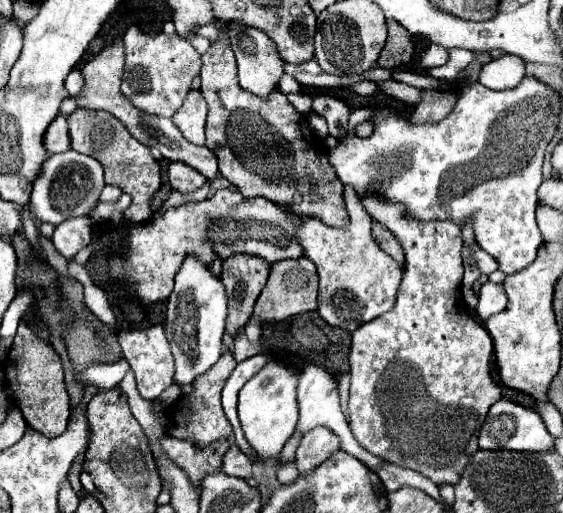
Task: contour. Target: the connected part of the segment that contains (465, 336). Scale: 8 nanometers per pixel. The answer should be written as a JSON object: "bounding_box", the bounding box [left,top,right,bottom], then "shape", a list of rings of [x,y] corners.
{"bounding_box":[350,196,500,486],"shape":[[[360,196],[362,206],[368,210],[368,214],[380,222],[382,226],[386,226],[402,244],[404,252],[406,252],[406,272],[398,290],[398,300],[396,306],[374,318],[372,322],[362,324],[360,328],[356,328],[352,332],[352,346],[350,346],[350,376],[352,376],[352,386],[350,386],[350,430],[354,434],[354,438],[358,440],[358,444],[362,448],[366,448],[368,452],[372,452],[374,456],[396,464],[396,466],[404,466],[410,468],[414,472],[420,472],[422,476],[430,478],[432,482],[436,482],[438,486],[442,484],[456,484],[466,468],[466,464],[470,462],[470,456],[474,456],[474,452],[478,450],[478,432],[482,428],[482,422],[486,418],[486,412],[490,410],[490,406],[500,400],[500,388],[498,384],[490,378],[490,354],[492,354],[492,340],[486,332],[486,328],[476,322],[470,312],[462,306],[464,298],[460,292],[460,282],[462,282],[462,274],[464,274],[464,266],[462,266],[462,258],[460,258],[460,250],[462,250],[462,234],[460,234],[460,226],[452,224],[452,220],[428,220],[424,224],[420,224],[420,220],[408,220],[408,212],[404,212],[404,204],[388,204],[388,200],[380,200],[380,196]]]}

